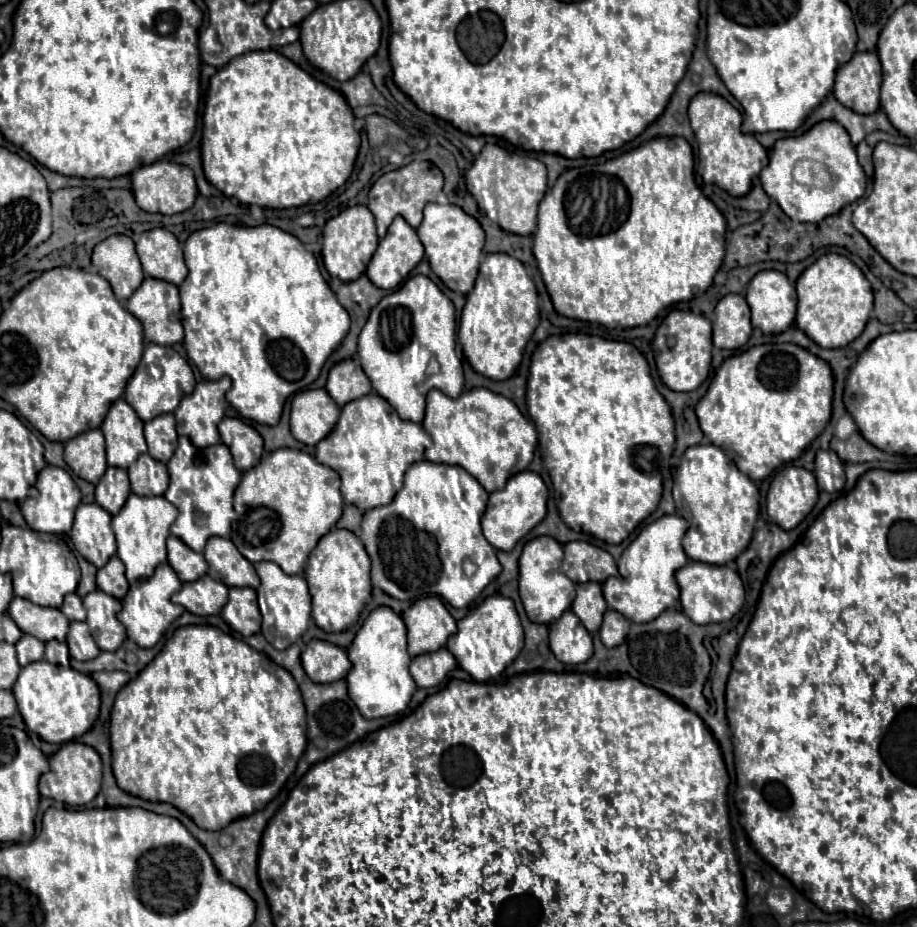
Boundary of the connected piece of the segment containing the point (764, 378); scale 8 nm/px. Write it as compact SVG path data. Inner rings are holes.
M761 344L729 356L715 372L707 394L697 402L695 412L703 434L711 444L721 446L735 466L753 480L771 476L779 466L795 460L815 440L831 418L833 372L829 364L797 344Z

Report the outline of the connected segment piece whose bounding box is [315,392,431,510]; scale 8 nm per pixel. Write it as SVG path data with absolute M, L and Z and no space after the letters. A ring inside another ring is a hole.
M371 392L371 394L365 394L361 398L347 402L341 408L341 416L339 416L335 428L315 446L315 458L321 464L333 468L341 476L341 494L347 504L353 504L361 510L371 510L375 506L385 506L395 498L395 494L403 486L405 470L413 462L423 460L425 446L429 446L429 444L431 444L431 438L421 424L401 420L399 414L391 408L391 404L385 398Z

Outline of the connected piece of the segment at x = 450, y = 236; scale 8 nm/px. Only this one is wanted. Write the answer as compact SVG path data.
M431 202L423 210L423 222L417 228L417 234L425 246L425 254L429 256L433 272L443 280L443 284L459 294L467 294L469 290L473 290L485 244L485 232L481 224L473 216L463 212L457 204Z

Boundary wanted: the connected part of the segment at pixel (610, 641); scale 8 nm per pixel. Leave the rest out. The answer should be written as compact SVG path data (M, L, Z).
M607 610L603 614L603 624L599 628L601 640L605 646L619 646L625 640L625 634L629 632L629 620L617 610Z

